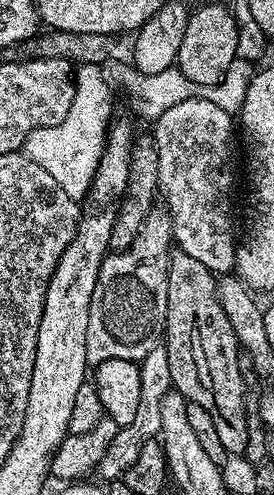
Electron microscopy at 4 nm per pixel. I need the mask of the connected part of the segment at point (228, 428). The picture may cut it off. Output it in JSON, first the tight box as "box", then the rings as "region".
{"box":[168,247,249,455],"region":[[[179,247],[172,250],[172,262],[168,265],[168,313],[176,313],[176,303],[190,303],[196,311],[196,317],[202,315],[198,327],[206,331],[210,325],[210,335],[202,335],[202,345],[206,347],[206,365],[212,371],[214,389],[210,389],[214,411],[210,411],[210,419],[214,419],[214,428],[222,439],[222,447],[226,447],[229,455],[243,455],[247,443],[247,407],[249,398],[244,398],[244,389],[240,385],[226,385],[224,373],[236,373],[242,365],[242,350],[234,335],[234,327],[230,327],[230,319],[226,319],[226,311],[220,306],[220,296],[216,293],[217,278],[198,259],[186,255]]]}

